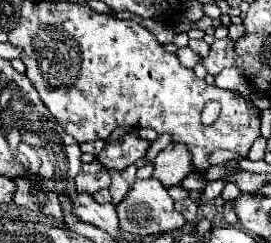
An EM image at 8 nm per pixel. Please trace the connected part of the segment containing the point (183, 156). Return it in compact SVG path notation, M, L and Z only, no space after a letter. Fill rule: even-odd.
M172 141L166 149L162 149L154 159L154 179L158 179L164 187L180 185L184 177L196 173L194 163L190 161L190 151L180 141Z

